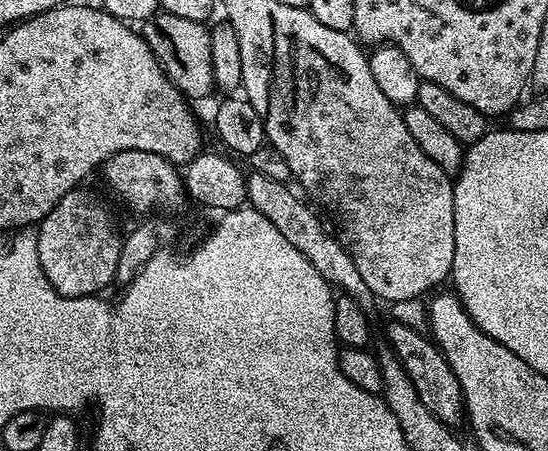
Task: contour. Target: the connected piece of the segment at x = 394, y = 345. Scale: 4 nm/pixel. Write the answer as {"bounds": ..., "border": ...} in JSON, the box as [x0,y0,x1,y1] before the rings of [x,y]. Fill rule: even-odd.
{"bounds":[385,321,466,428],"border":[[[395,321],[388,323],[385,342],[390,350],[396,353],[400,365],[404,365],[404,373],[408,373],[412,385],[416,385],[416,393],[420,393],[420,401],[424,401],[424,406],[447,427],[457,428],[457,423],[463,422],[466,402],[462,396],[460,381],[456,373],[452,373],[448,361],[442,356],[442,350],[434,344],[429,334],[423,333],[419,328]]]}

